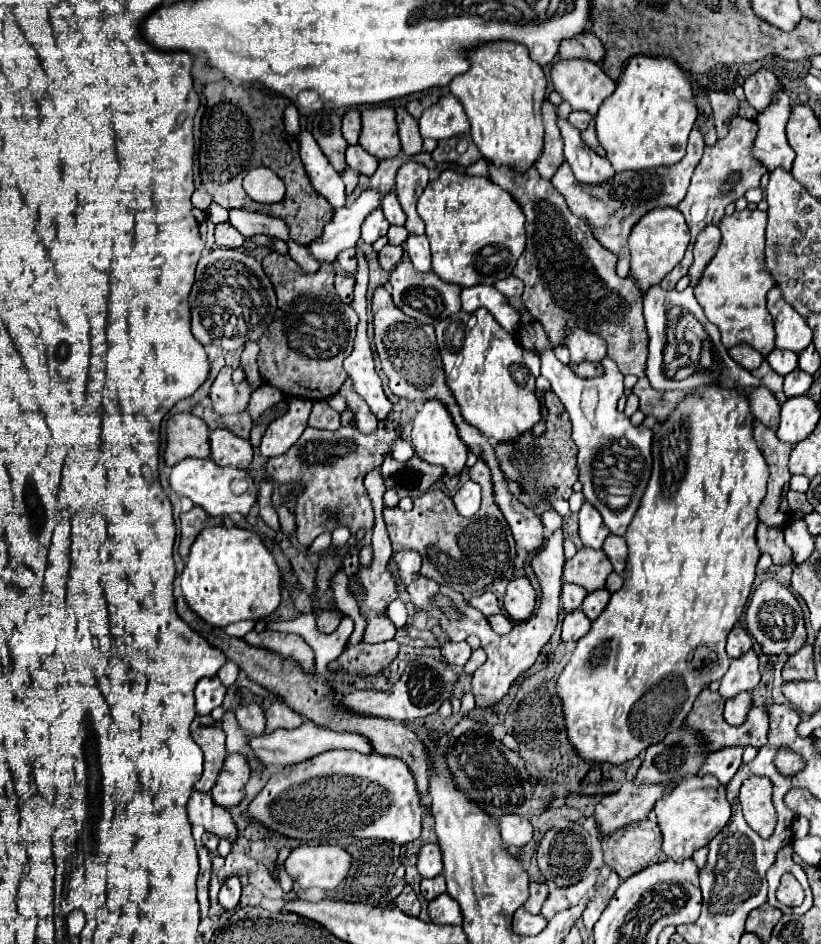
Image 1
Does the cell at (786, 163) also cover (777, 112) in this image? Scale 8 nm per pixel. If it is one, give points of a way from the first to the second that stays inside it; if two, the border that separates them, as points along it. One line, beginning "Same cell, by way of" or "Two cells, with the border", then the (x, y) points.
Same cell, by way of (786, 160), (785, 150)

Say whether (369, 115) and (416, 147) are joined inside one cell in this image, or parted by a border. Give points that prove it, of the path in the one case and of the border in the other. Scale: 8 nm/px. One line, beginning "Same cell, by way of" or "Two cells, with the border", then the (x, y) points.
Two cells, with the border (395, 109), (396, 121), (398, 126), (398, 135), (401, 141), (402, 153)

